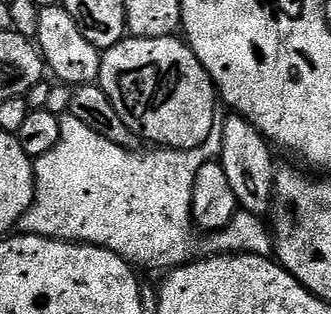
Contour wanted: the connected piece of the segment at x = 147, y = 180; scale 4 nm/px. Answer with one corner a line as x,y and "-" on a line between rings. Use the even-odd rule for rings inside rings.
73,114
60,115
61,123
59,124
59,144
47,152
47,156
39,156
33,163
33,173
37,176
37,191
33,197
33,203
28,212
23,215
19,223
20,229
27,234
38,234
40,238
57,238
60,242
84,242
87,246
98,246
104,250
115,252
125,262
132,264
134,267
154,266
160,272
168,272
178,266
183,266
187,262
194,261
202,256
212,256
214,254
250,254
251,256
270,257
274,253
273,236
268,225
265,226
260,217
256,214
249,214
245,210
238,209
237,215
221,230
212,232
198,233
193,224
193,189
195,188
195,176
203,164
214,161
221,153
221,132
220,129
214,128
211,136
201,145
191,148
190,150
166,150
164,148
150,149
150,154
141,154
140,149
129,149
121,147
119,144
113,144
99,132
91,132
87,124
75,120

